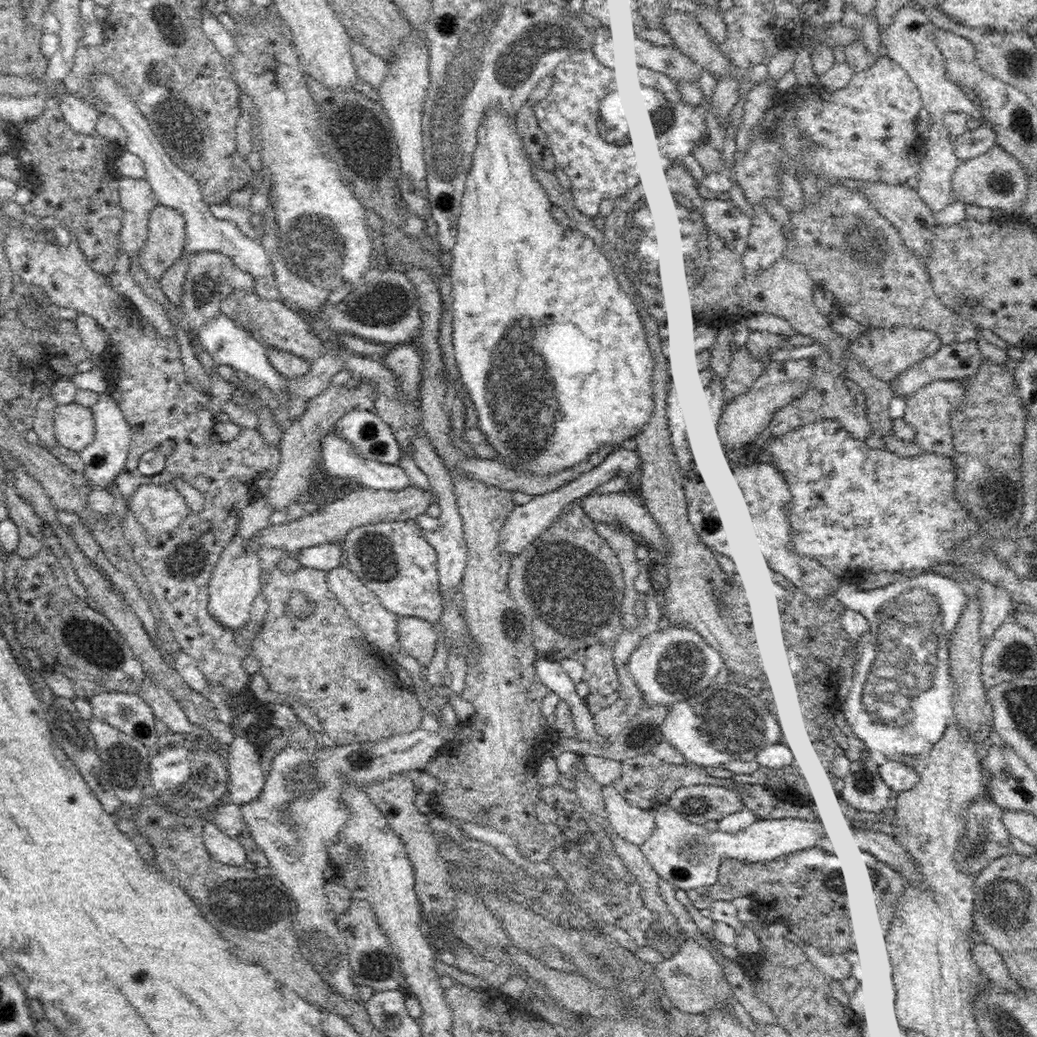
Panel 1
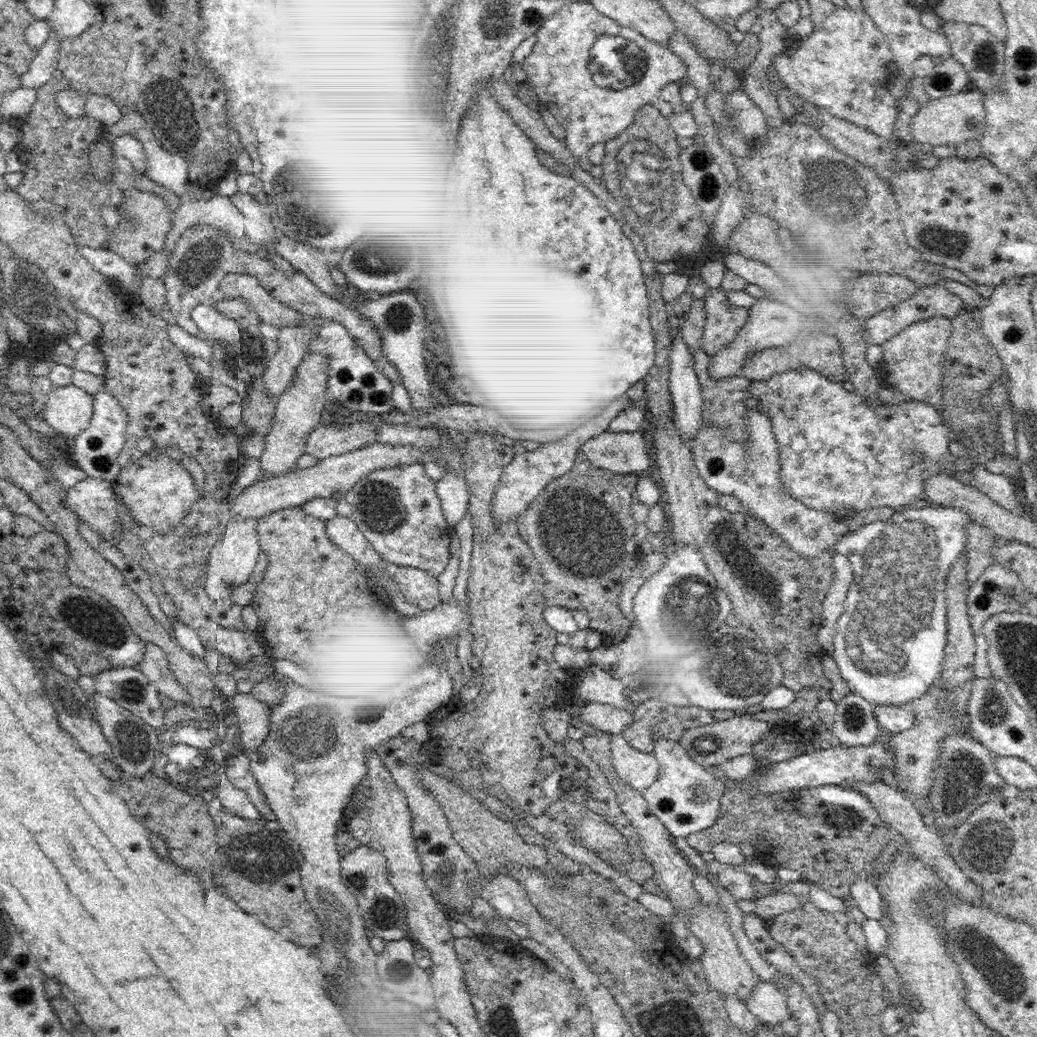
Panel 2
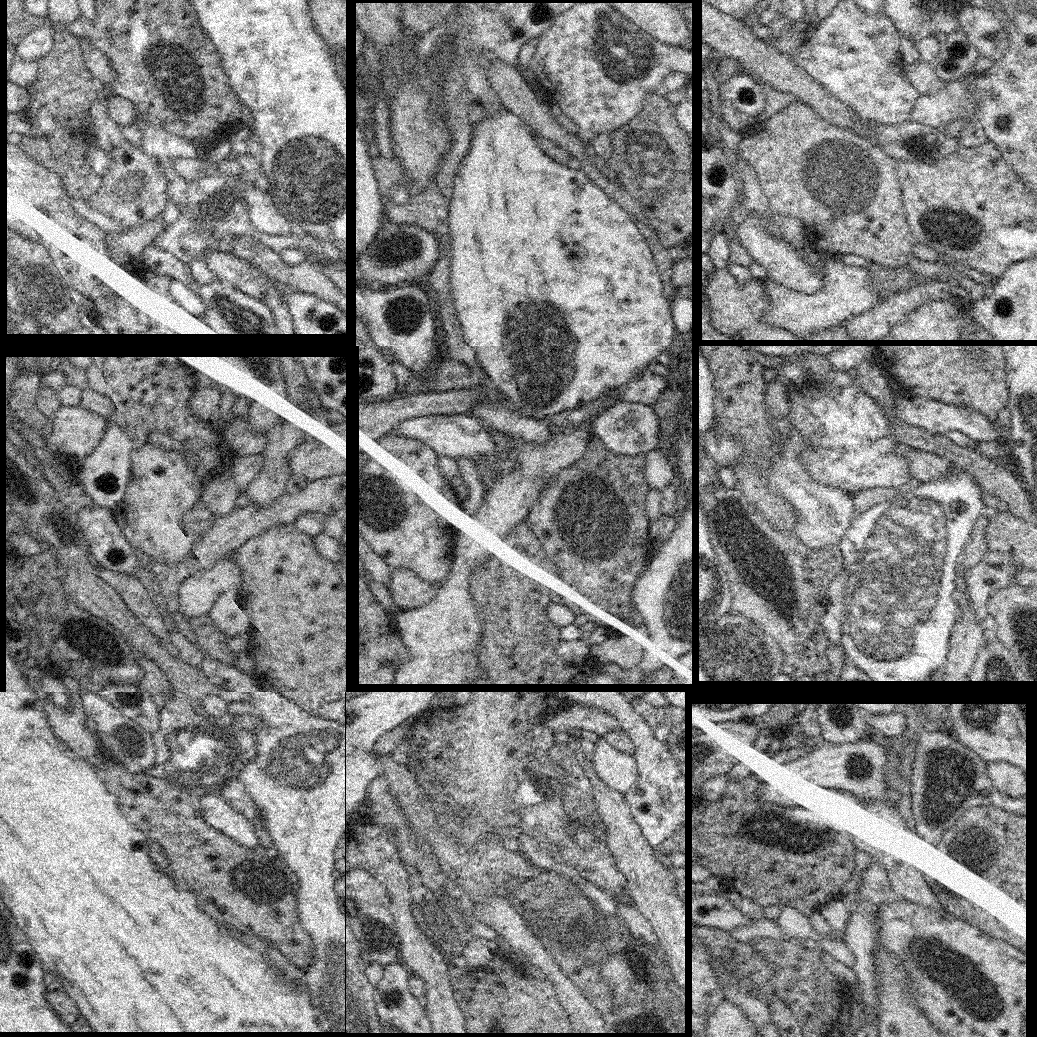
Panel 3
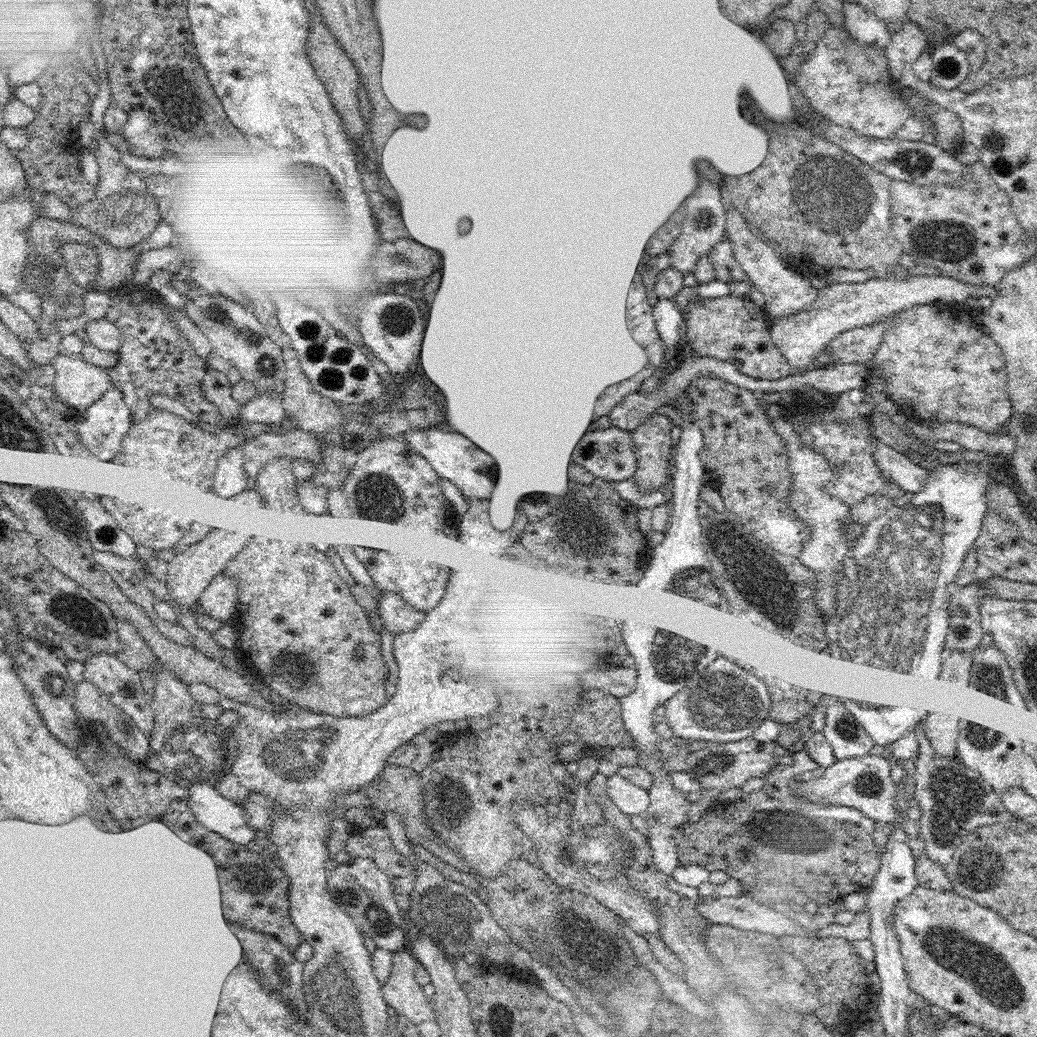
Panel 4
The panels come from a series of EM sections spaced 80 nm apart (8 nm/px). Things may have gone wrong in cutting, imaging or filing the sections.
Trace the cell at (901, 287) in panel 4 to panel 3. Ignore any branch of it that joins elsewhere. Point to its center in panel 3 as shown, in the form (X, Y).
(847, 291)

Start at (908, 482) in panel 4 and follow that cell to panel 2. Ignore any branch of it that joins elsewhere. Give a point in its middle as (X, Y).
(948, 491)

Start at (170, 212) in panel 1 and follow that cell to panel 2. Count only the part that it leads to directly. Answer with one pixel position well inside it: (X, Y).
(146, 220)

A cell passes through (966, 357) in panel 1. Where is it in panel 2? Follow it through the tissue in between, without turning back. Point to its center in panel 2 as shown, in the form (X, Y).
(931, 301)

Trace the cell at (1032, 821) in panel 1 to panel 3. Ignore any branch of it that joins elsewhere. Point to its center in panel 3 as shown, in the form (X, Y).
(1008, 779)

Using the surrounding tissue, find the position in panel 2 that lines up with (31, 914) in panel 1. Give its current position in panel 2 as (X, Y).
(49, 896)

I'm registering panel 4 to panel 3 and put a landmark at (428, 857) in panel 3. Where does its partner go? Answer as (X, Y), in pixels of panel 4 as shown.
(432, 849)

